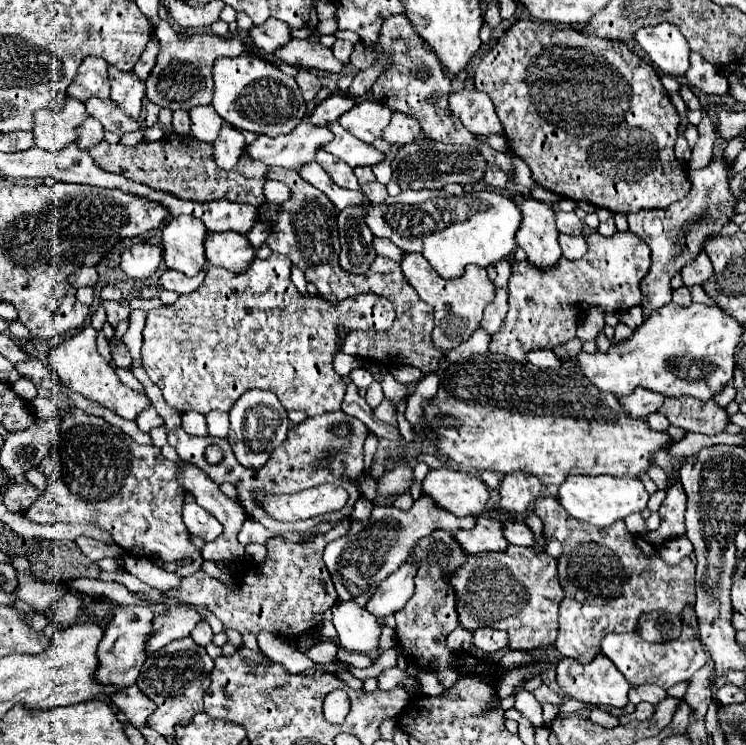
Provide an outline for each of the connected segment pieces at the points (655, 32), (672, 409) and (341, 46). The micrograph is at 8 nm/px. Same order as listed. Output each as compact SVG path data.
M670 23L644 27L636 33L636 43L662 73L674 75L676 79L686 75L690 65L690 49L686 39L680 35L678 27Z
M666 397L658 413L662 413L676 427L706 435L722 433L728 423L728 415L724 409L714 407L714 403L698 403L698 399L690 397Z
M336 39L336 43L332 45L332 53L334 53L334 57L338 59L338 61L342 61L342 63L348 63L348 57L350 57L350 53L352 53L352 43L350 41L344 41L344 39Z

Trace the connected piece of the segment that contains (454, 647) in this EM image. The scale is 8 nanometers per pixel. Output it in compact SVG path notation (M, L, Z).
M456 627L446 637L446 647L450 649L450 653L470 653L472 651L472 633L466 631L464 627Z

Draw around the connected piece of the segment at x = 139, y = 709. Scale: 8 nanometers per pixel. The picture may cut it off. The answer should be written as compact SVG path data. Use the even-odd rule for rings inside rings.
M122 687L120 691L112 693L110 699L120 707L120 711L128 717L128 721L136 727L144 725L148 715L154 713L154 703L136 687Z

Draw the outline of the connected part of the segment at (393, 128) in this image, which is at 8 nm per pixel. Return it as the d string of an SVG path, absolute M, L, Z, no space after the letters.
M392 111L392 119L390 119L388 127L382 133L382 137L388 143L396 143L396 145L412 143L420 135L422 135L420 123L410 115L402 115L400 111Z

